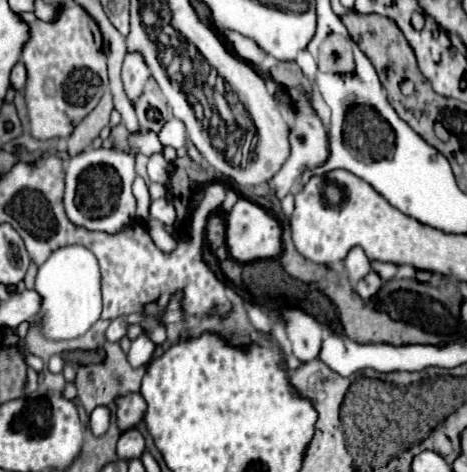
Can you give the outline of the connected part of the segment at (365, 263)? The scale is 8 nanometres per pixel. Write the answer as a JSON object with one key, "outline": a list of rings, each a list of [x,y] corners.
{"outline":[[[351,248],[347,258],[343,260],[343,268],[347,270],[349,280],[355,284],[357,280],[361,280],[363,276],[367,276],[371,272],[371,260],[365,256],[365,252],[361,248]]]}

